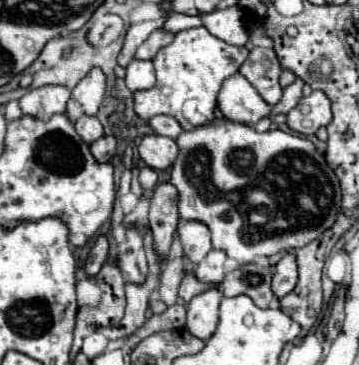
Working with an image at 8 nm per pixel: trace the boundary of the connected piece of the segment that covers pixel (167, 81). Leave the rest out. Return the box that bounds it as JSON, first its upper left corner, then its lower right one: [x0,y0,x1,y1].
[134,27,250,129]

